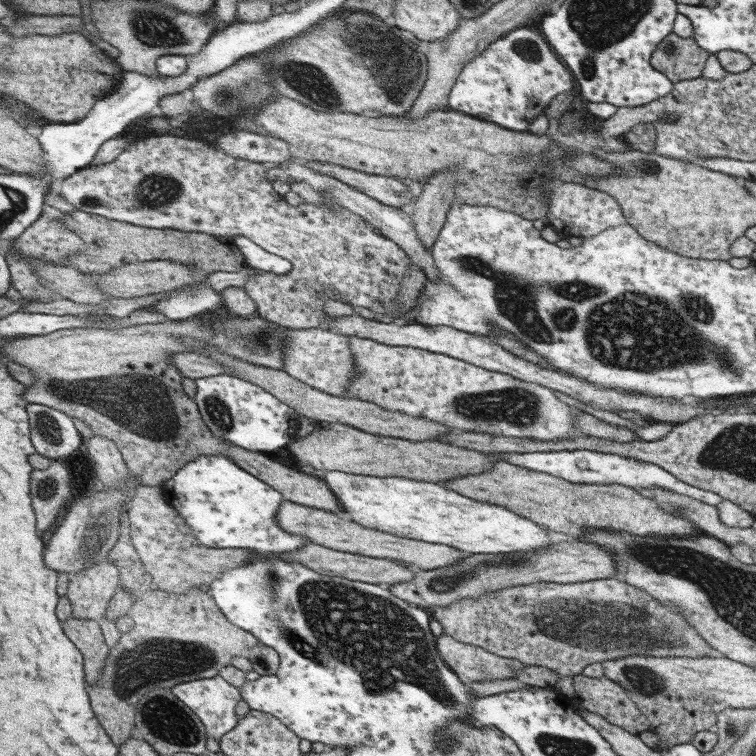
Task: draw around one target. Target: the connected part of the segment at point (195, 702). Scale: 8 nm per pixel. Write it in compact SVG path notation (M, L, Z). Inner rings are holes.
M217 676L217 678L205 678L205 680L185 682L185 684L175 686L173 692L199 714L199 718L203 720L203 724L207 728L209 738L221 740L221 738L225 738L225 734L229 734L231 730L235 730L239 726L237 706L241 704L243 696L241 696L241 690L235 684L231 684L227 678Z

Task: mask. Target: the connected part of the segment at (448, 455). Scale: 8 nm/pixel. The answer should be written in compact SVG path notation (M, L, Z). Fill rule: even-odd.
M317 422L315 430L289 444L289 452L299 464L307 464L311 468L323 470L339 470L347 474L361 474L361 476L405 476L411 480L425 480L443 484L455 478L475 476L481 470L489 472L495 462L505 462L501 454L485 454L475 450L457 448L457 444L443 444L439 440L425 440L425 442L409 442L403 438L367 434L347 424L331 424L331 422Z

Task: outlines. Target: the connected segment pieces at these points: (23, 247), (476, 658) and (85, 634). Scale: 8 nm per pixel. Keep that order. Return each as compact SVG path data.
M41 216L41 220L25 230L21 238L11 242L11 246L21 250L25 256L49 260L61 266L65 264L69 254L77 254L79 250L87 248L77 232L65 228L61 220L51 220L47 216Z
M441 634L435 636L435 646L443 662L457 674L461 682L479 682L479 680L497 680L513 678L513 670L523 668L519 660L495 656L483 648L463 644L453 636Z
M67 618L63 622L67 636L85 654L85 674L91 684L101 678L103 660L109 656L109 644L99 620L93 618Z

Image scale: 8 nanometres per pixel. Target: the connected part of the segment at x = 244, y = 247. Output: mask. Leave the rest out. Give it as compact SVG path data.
M235 238L233 240L237 250L243 252L245 264L257 268L259 272L271 272L271 274L287 274L293 268L293 262L287 258L281 258L277 254L271 254L263 248L257 246L257 242L249 240L249 238Z

